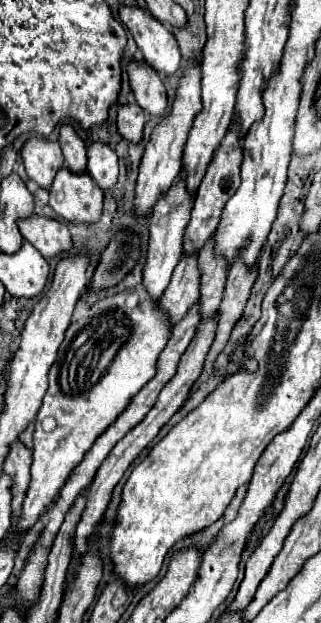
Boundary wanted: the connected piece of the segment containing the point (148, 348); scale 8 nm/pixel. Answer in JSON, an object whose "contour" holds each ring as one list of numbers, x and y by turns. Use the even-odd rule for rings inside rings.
{"contour":[[142,285,126,289,112,297,106,297,94,303,86,317,70,323,66,339,58,349,58,359,50,369,50,385,46,391,46,407,42,405,36,417,34,431,34,463,32,463,32,481,24,499,22,517,18,529,28,531,40,513,58,497,66,479,74,467,82,461,86,451,92,447,96,437,104,433,110,423,128,407,130,399,154,377,156,359,170,339,170,323,164,321,164,313,150,299],[130,293,138,295,138,305,130,309,126,297],[78,379,82,379,84,393,78,395],[76,381,76,383,68,383],[98,385,98,401,96,401],[68,411,68,417,66,417],[52,415,56,419,56,429,44,433,42,419]]}

